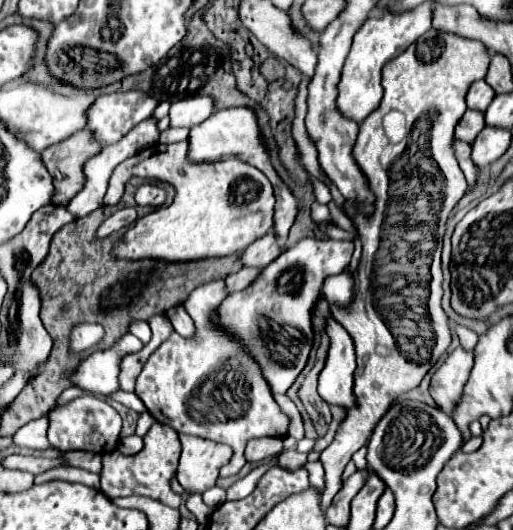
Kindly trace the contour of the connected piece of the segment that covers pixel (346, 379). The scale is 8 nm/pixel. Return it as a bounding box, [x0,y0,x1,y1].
[318,322,356,410]

